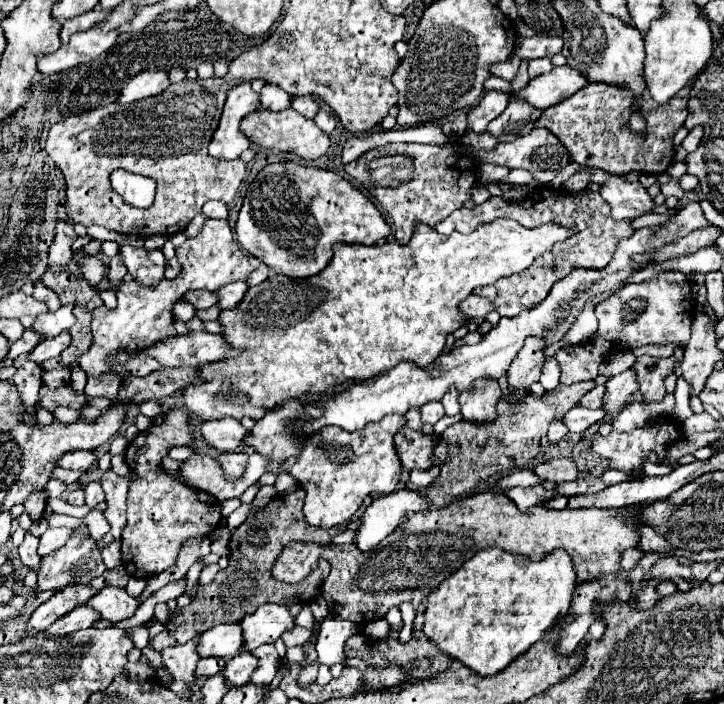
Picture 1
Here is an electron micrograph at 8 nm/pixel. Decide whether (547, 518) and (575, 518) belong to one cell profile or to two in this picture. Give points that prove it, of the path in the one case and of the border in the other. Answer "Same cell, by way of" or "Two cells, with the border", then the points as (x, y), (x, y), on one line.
Same cell, by way of (562, 525)

